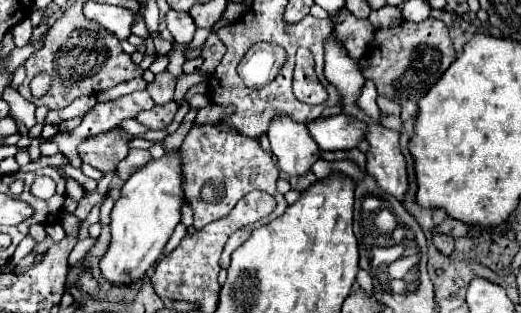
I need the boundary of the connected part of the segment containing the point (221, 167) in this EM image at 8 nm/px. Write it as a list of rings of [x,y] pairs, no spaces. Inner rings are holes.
[[[218,123],[212,125],[200,125],[200,127],[192,127],[190,133],[186,135],[182,147],[182,171],[186,175],[186,183],[184,183],[184,191],[186,191],[186,199],[194,209],[194,229],[200,231],[202,227],[206,227],[208,223],[212,223],[214,219],[224,217],[226,213],[232,211],[232,207],[246,197],[250,191],[266,191],[270,193],[274,199],[278,199],[276,209],[252,223],[246,225],[238,231],[234,231],[222,251],[222,259],[220,265],[226,269],[230,265],[230,255],[250,237],[250,233],[266,223],[270,223],[272,219],[280,217],[284,213],[284,209],[288,207],[284,197],[276,191],[276,181],[278,181],[278,167],[272,161],[272,157],[268,153],[262,151],[260,143],[240,135],[238,131],[234,131],[232,127],[222,127]]]

